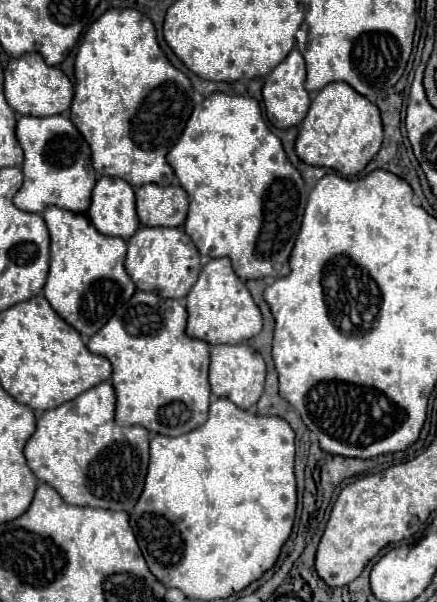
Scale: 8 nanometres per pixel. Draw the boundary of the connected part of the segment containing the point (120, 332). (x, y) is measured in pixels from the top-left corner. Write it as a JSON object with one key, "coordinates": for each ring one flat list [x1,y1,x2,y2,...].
{"coordinates":[[135,292,133,298,117,312,95,336,91,336,87,348,93,354,105,356,111,366,111,384,117,394,115,420,121,426,143,426,153,434,181,436,201,426,207,420,209,410,209,344,203,340,193,340,185,334,187,310,179,300,165,300,151,292]]}

